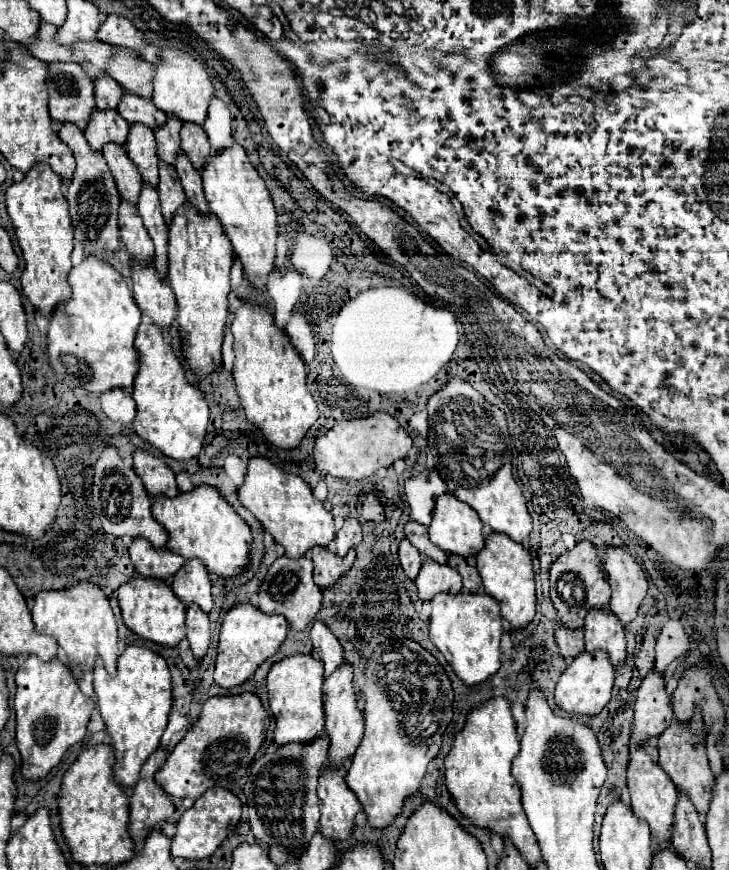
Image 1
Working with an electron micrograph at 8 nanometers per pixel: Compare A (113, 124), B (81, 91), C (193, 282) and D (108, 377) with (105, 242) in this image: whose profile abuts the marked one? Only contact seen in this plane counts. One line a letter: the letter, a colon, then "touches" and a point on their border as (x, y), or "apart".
A: touches (88, 143)
B: touches (73, 125)
C: apart
D: touches (93, 255)

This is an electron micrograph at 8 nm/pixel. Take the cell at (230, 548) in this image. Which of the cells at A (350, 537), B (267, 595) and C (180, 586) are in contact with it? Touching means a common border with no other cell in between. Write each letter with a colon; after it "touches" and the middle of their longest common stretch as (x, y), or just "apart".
A: apart
B: apart
C: touches (202, 563)

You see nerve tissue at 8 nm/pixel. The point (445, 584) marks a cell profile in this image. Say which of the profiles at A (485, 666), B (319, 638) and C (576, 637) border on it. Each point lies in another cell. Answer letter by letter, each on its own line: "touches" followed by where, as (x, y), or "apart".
A: touches (445, 592)
B: apart
C: apart

